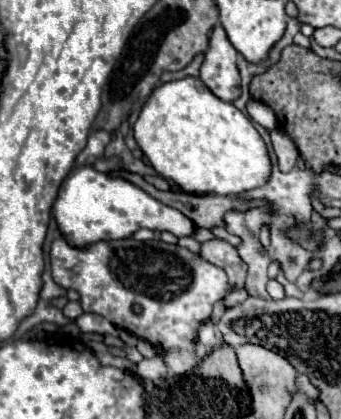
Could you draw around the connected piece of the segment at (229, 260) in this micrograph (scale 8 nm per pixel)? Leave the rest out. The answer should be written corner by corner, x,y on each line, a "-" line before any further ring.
213,238
201,244
199,256
215,262
217,266
223,266
227,270
229,282
233,284
233,288
243,288
245,286
245,276
247,276
247,266
243,264
243,260
239,258
237,250
221,238

